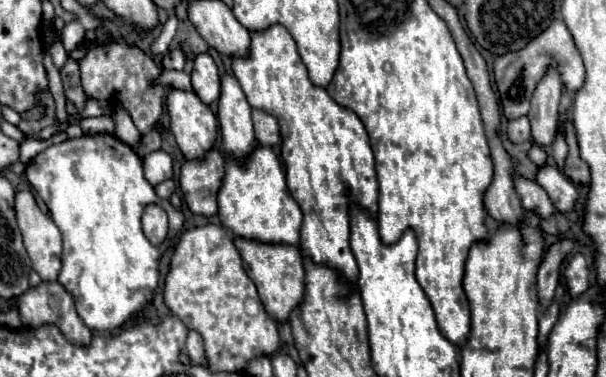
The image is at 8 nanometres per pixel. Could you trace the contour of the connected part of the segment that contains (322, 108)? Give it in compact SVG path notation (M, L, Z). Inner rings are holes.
M276 24L264 32L250 32L250 36L250 60L232 58L232 70L248 98L248 104L274 116L280 124L280 158L286 168L288 190L290 194L294 194L294 198L298 198L298 204L302 206L304 214L298 248L304 258L310 258L316 264L330 266L330 270L334 270L342 278L342 282L346 282L346 286L356 292L358 266L350 250L350 206L360 206L368 210L374 220L378 218L378 178L366 128L352 110L338 106L324 88L318 88L310 82L308 70L298 56L296 42L284 26Z

